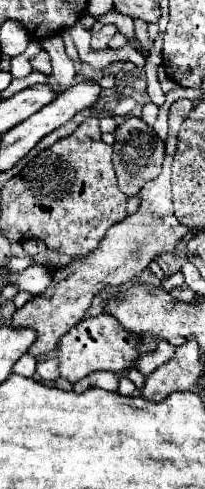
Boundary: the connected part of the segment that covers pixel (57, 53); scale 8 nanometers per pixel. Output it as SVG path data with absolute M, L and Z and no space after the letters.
M52 35L52 37L48 37L48 39L40 41L40 43L50 53L50 59L52 59L52 75L48 77L50 87L54 87L56 91L58 89L60 91L68 89L74 83L76 69L74 69L74 61L66 55L62 37L60 35Z

